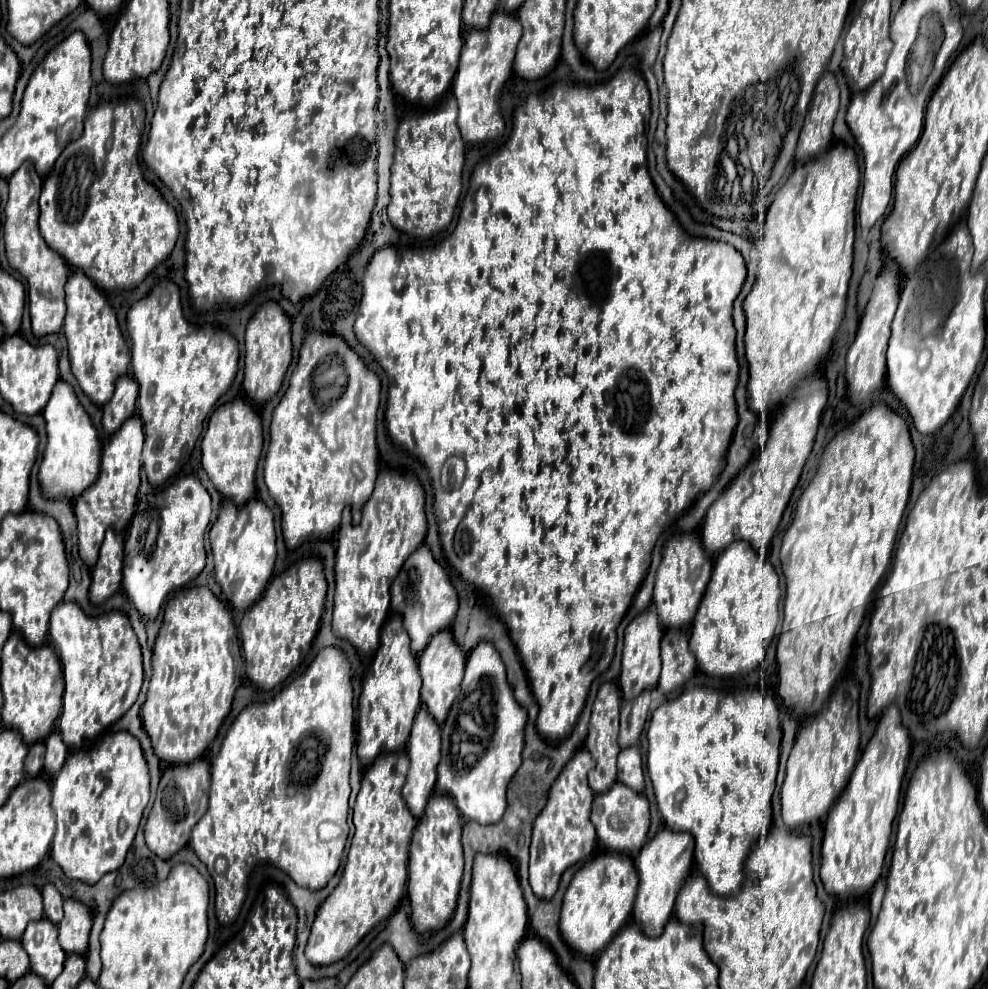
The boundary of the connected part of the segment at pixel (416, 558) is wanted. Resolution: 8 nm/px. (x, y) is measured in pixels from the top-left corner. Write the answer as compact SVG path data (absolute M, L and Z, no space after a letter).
M421 545L415 553L409 555L409 559L403 563L397 579L391 585L391 609L393 613L401 615L403 627L411 639L409 647L415 655L423 653L423 649L431 641L431 635L437 635L437 631L451 629L453 619L457 615L457 607L459 597L447 573L433 559L431 551L425 545Z

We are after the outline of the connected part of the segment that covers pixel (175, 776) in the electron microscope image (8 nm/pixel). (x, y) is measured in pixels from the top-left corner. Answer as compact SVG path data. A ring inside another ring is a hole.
M197 759L189 765L175 765L163 773L155 805L145 825L147 847L157 857L171 859L179 849L183 849L189 843L191 829L207 811L209 785L211 785L211 773L209 773L209 763L205 759Z

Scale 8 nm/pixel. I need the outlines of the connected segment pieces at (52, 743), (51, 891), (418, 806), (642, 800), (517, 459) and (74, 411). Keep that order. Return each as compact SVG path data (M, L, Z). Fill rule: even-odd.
M51 733L47 739L45 739L45 771L47 775L57 775L59 769L63 767L65 763L65 757L69 753L67 745L63 743L61 735L59 733Z
M51 883L41 889L41 895L43 895L43 905L45 905L45 917L57 925L59 919L63 919L63 897Z
M421 707L421 711L415 717L415 723L413 723L413 729L411 729L411 737L409 737L409 743L407 743L407 755L409 755L411 767L409 767L407 783L403 787L403 797L405 797L407 805L409 805L411 815L415 819L421 819L423 807L427 805L427 799L435 791L437 765L441 761L441 729L439 729L439 725L435 725L435 719L431 719L431 715L425 711L425 707Z
M615 783L609 791L595 795L593 809L591 809L591 823L595 825L599 843L603 847L617 853L637 853L647 843L647 833L651 823L647 797L641 793L635 793L623 783Z
M629 61L613 79L599 83L599 85L573 85L573 83L557 83L549 93L545 95L531 95L517 111L515 111L515 125L511 131L511 137L507 139L507 143L491 157L487 157L485 161L479 161L473 175L471 175L471 185L469 191L465 195L461 213L459 213L459 221L453 229L453 233L442 241L440 244L426 249L414 248L413 251L407 249L397 249L397 247L385 247L379 249L371 263L367 265L365 277L363 277L363 297L359 303L359 315L355 319L355 335L359 339L359 343L363 343L369 353L377 359L377 363L387 371L389 375L389 395L387 395L387 411L385 411L385 419L387 419L387 431L389 437L393 439L395 445L401 445L405 451L409 451L411 455L417 455L419 461L423 461L423 465L429 469L431 477L433 477L433 487L435 487L435 517L439 523L439 539L443 545L443 553L447 557L447 561L461 573L461 577L465 581L469 581L471 585L475 585L481 593L485 593L491 603L495 613L501 617L501 621L507 625L511 639L517 647L517 653L523 661L523 667L527 671L529 683L531 683L531 691L535 693L535 699L539 703L539 717L537 717L537 731L539 735L545 739L545 743L559 743L565 737L571 735L577 717L583 711L589 687L593 683L593 679L603 673L615 653L615 639L617 639L617 627L621 623L621 619L625 617L643 577L647 575L647 569L651 565L651 553L653 547L659 539L659 535L673 523L677 521L683 513L687 513L695 501L713 487L713 483L717 481L717 477L721 475L723 467L725 467L725 455L733 437L733 429L737 425L737 409L735 409L735 387L737 387L737 377L739 377L739 363L737 363L737 353L735 353L735 325L733 325L733 301L737 299L743 281L747 277L747 267L745 267L745 259L743 255L729 243L721 243L721 241L713 241L713 239L695 239L689 237L679 223L675 221L673 213L665 207L665 203L659 199L655 185L649 177L647 171L647 135L645 135L645 123L649 123L651 117L651 105L649 105L649 89L647 83L641 75L641 71L637 69L635 61ZM457 455L465 461L467 465L467 473L463 479L463 485L459 489L447 491L441 487L439 475L441 475L441 467L443 463L451 457Z
M65 381L55 385L51 399L43 409L43 417L47 425L47 445L37 475L41 493L47 499L67 499L69 503L75 503L75 499L83 495L85 487L95 483L95 477L99 477L99 447L103 447L99 431L79 403L73 387Z

